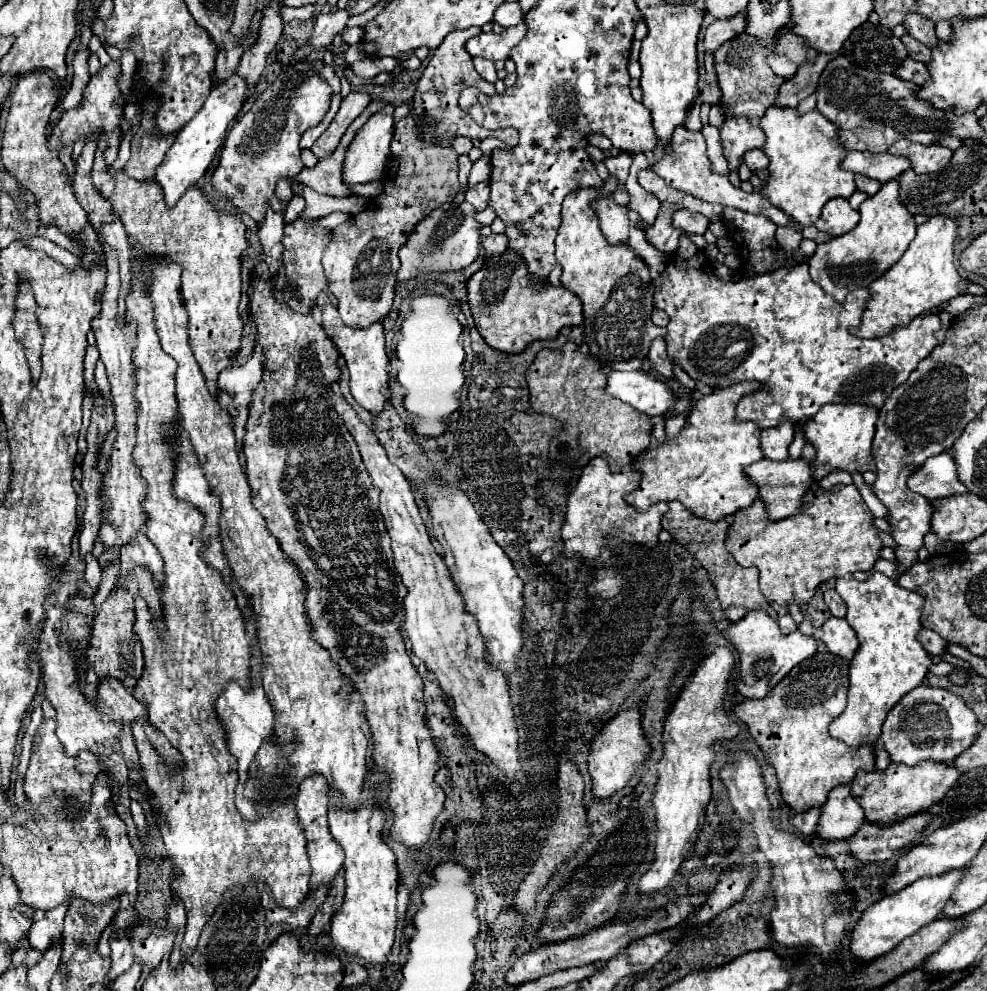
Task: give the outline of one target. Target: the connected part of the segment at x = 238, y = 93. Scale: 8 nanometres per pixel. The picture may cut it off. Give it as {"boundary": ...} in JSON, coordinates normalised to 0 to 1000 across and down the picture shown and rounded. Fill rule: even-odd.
{"boundary":[[[237,76],[235,80],[231,80],[225,86],[215,90],[215,94],[211,96],[205,110],[178,136],[178,142],[170,150],[170,154],[168,154],[164,166],[158,171],[158,179],[156,179],[156,183],[166,193],[166,203],[168,203],[170,211],[174,211],[180,205],[180,201],[188,195],[190,189],[199,187],[207,179],[207,175],[211,173],[211,166],[215,164],[219,152],[225,148],[225,144],[229,140],[229,130],[233,128],[233,124],[243,114],[243,110],[247,106],[247,98],[249,98],[249,84],[247,84],[245,78]]]}

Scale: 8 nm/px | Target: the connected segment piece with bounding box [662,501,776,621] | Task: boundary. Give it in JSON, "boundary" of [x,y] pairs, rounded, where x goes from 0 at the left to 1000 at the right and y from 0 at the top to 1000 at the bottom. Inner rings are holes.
{"boundary":[[[681,506],[677,510],[679,510],[679,514],[671,522],[671,534],[677,536],[685,548],[695,552],[699,556],[699,560],[703,564],[707,564],[707,568],[717,576],[717,584],[721,586],[721,590],[725,594],[725,602],[729,606],[732,617],[736,619],[736,625],[748,627],[758,617],[764,617],[764,615],[772,615],[782,625],[786,625],[786,617],[780,613],[780,608],[774,604],[774,600],[768,594],[768,576],[750,572],[746,568],[746,564],[736,556],[734,546],[736,546],[736,538],[738,536],[734,536],[734,534],[738,534],[738,528],[734,524],[721,528],[721,526],[715,526],[715,524],[701,522],[687,506]],[[723,544],[729,544],[729,546],[723,546]]]}

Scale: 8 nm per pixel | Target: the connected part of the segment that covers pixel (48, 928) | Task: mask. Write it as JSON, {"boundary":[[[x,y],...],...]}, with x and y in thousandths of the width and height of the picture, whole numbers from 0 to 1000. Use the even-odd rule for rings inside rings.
{"boundary":[[[63,911],[61,915],[55,915],[55,917],[47,919],[41,927],[36,927],[34,935],[28,941],[30,954],[45,962],[49,958],[49,954],[53,954],[53,948],[59,948],[59,943],[63,943],[65,923],[67,923],[67,913]]]}

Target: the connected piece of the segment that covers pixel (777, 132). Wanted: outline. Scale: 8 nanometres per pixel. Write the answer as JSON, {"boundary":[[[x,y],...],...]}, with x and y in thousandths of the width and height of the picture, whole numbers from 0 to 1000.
{"boundary":[[[780,108],[770,122],[770,128],[776,134],[772,152],[780,160],[780,181],[774,185],[772,197],[800,217],[804,225],[813,229],[825,227],[837,203],[855,199],[851,195],[867,193],[865,175],[851,171],[851,160],[857,156],[857,150],[849,144],[847,128],[841,126],[841,122],[835,122],[831,114],[821,112],[811,118],[806,110]]]}

